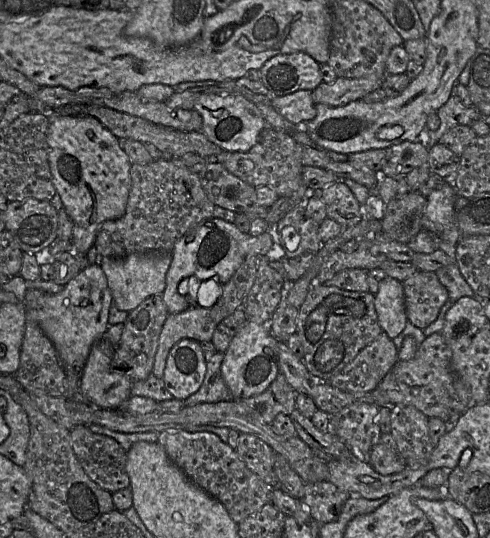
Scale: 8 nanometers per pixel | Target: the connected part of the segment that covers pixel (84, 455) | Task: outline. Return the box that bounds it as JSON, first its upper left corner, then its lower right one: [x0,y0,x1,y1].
[70,425,130,493]

